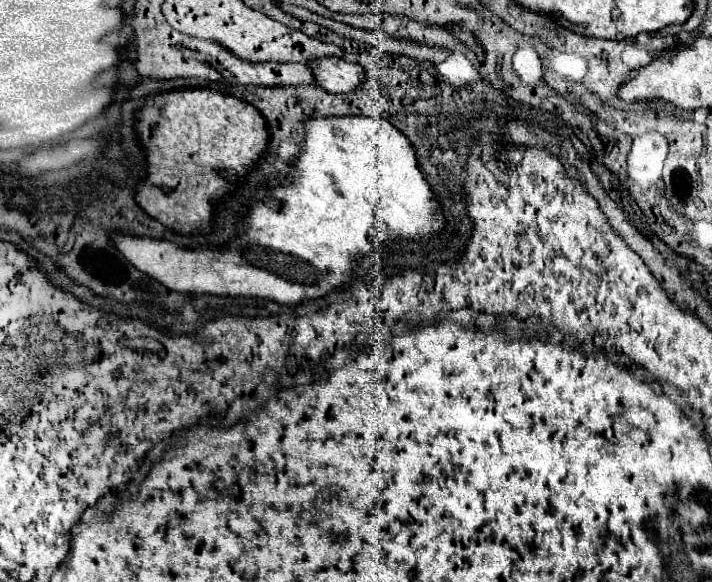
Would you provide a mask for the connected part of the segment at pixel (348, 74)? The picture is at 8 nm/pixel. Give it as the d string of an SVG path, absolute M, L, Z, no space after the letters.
M324 56L324 58L314 58L308 62L312 68L312 74L316 78L318 86L324 86L328 92L352 92L360 82L366 80L364 68L360 64L346 62L336 56Z

